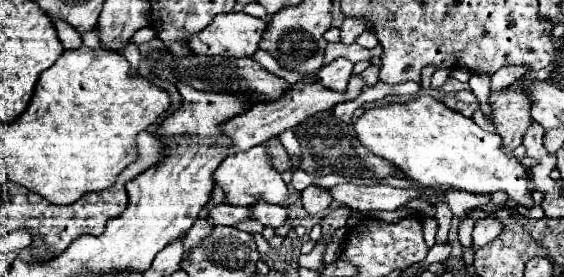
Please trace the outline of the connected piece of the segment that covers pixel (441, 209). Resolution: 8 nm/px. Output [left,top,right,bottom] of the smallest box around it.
[328,183,454,243]

